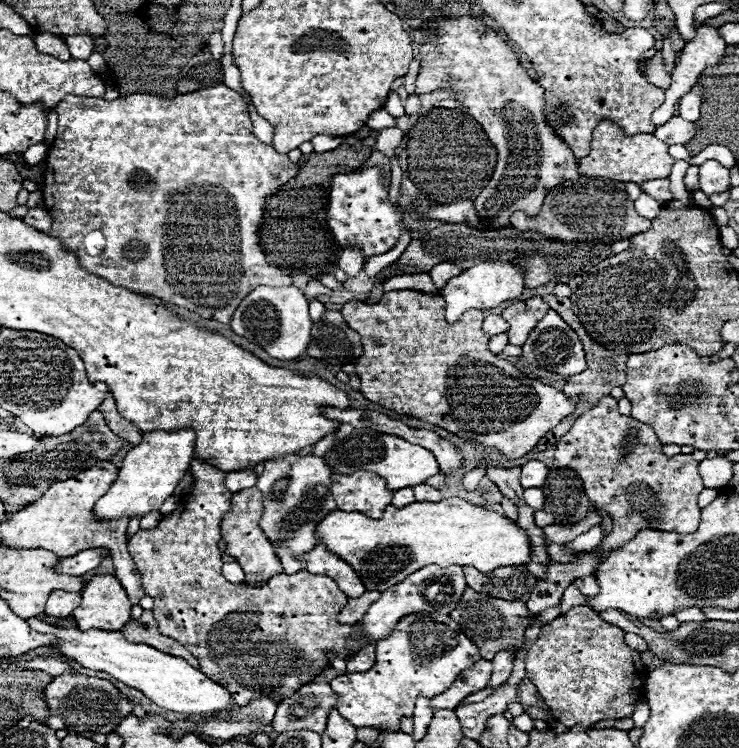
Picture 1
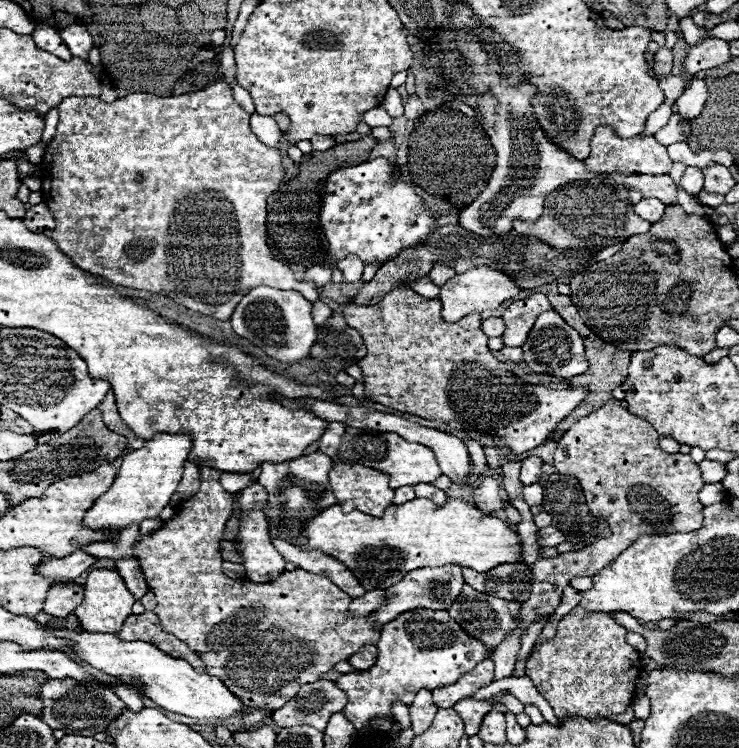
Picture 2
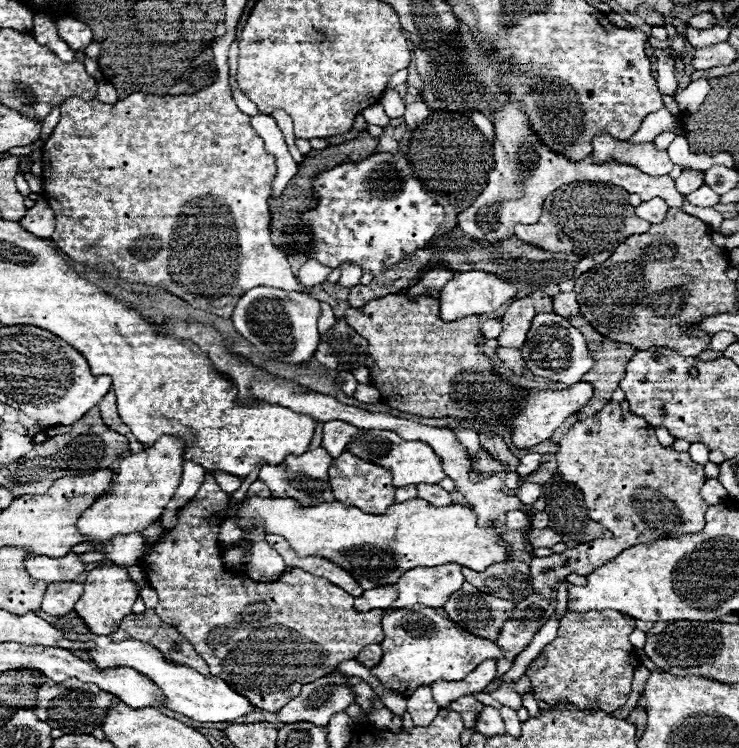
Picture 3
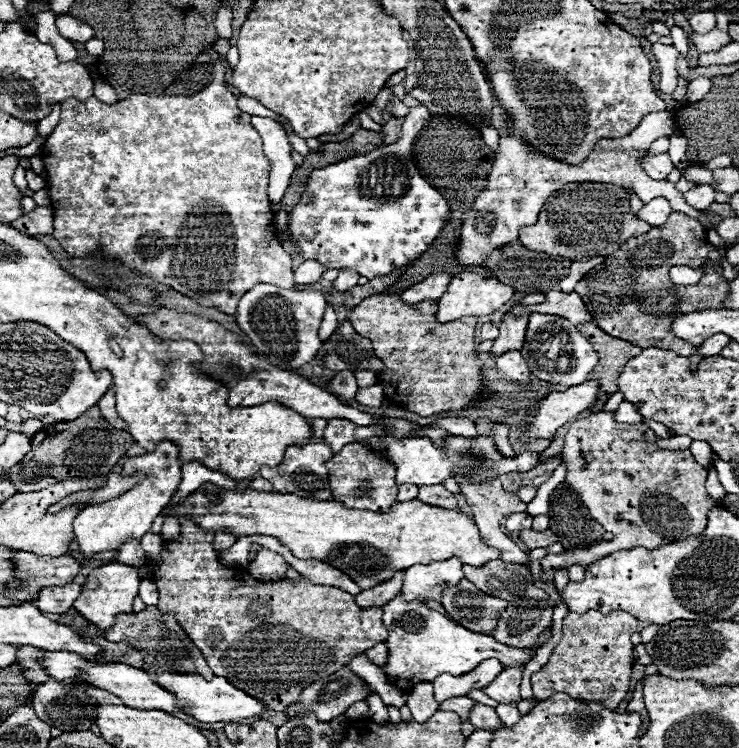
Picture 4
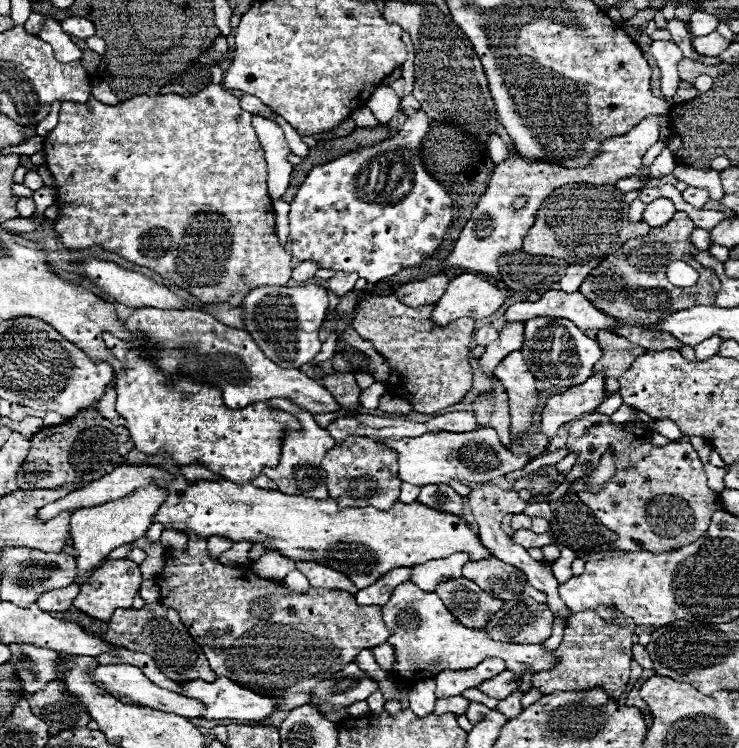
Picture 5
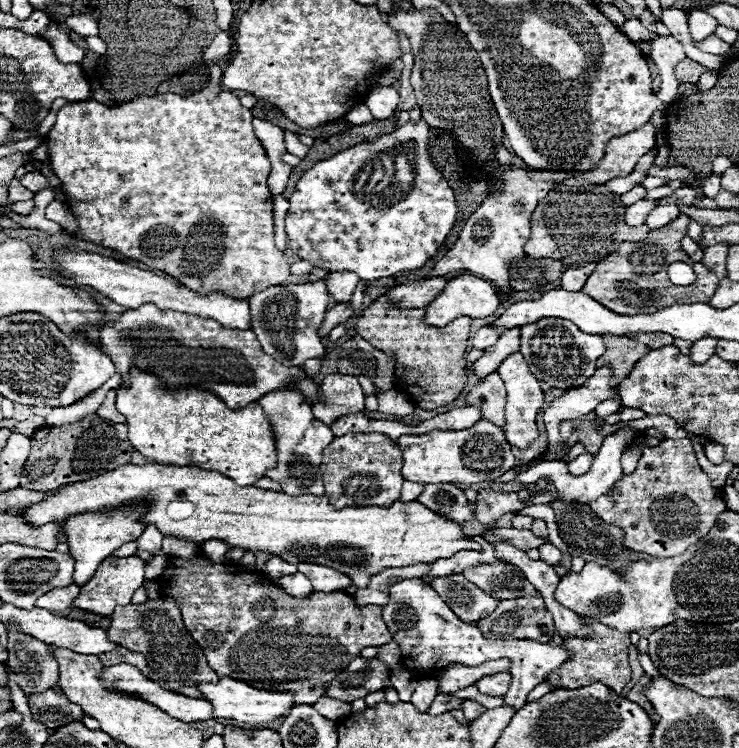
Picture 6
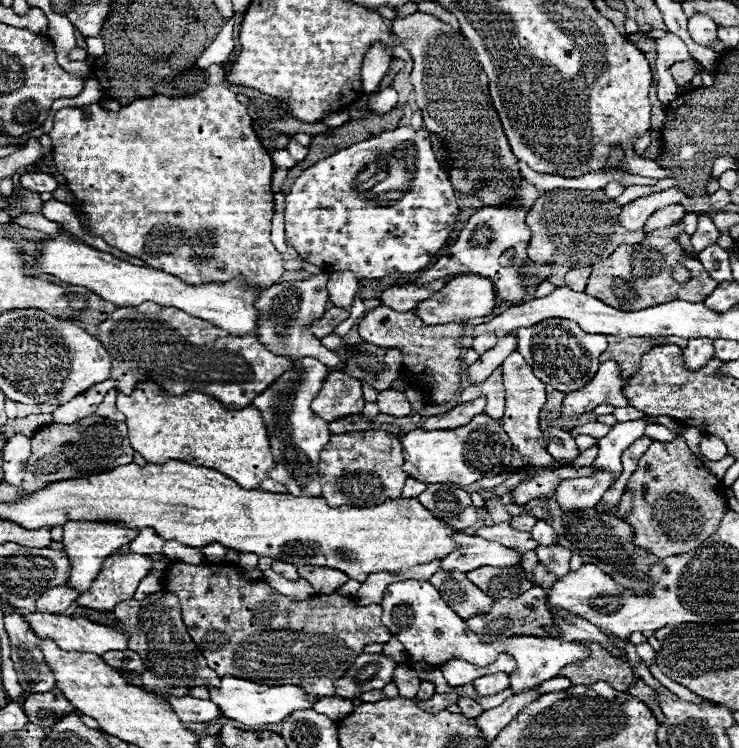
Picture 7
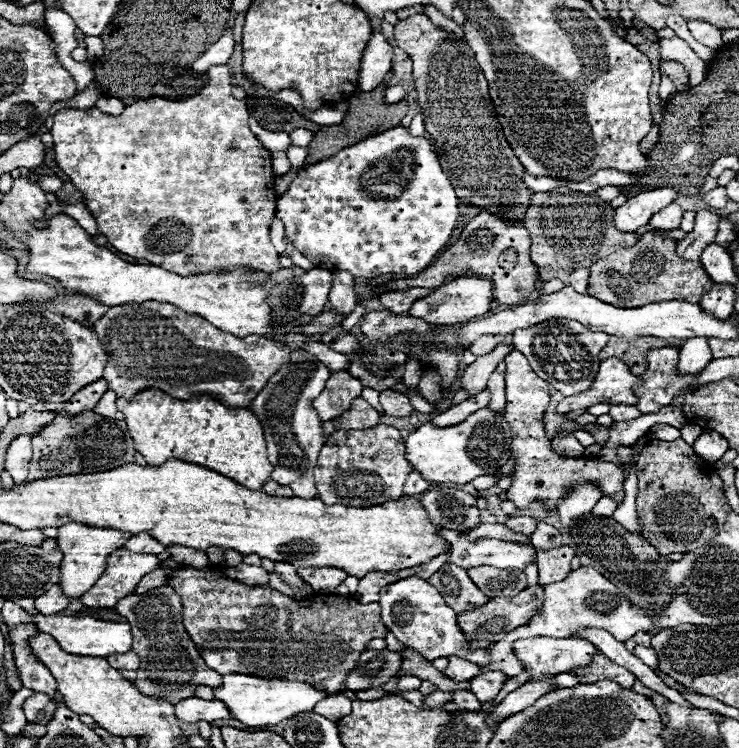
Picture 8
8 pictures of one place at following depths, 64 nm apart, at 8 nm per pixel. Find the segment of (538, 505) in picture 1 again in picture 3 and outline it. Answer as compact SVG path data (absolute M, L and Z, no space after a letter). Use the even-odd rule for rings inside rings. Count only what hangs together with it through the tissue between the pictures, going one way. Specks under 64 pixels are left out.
M524 482L518 491L517 497L526 506L532 506L534 502L541 496L542 486L534 483Z

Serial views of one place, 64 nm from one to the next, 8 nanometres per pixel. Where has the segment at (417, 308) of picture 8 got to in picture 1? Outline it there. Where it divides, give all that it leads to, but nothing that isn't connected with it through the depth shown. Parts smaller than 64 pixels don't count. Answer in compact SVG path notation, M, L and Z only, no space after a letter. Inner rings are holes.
M482 262L468 270L464 270L460 276L454 276L448 280L446 288L440 292L446 300L446 320L454 322L458 320L466 310L478 308L488 310L496 308L504 300L514 300L524 290L524 270L518 264L500 264L500 262Z

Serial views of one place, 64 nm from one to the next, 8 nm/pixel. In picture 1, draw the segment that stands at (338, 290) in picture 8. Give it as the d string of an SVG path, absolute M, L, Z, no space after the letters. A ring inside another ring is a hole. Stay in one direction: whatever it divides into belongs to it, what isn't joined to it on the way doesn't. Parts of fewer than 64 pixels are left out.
M348 246L342 250L340 260L338 260L338 268L342 268L350 278L354 278L364 266L364 256L360 252L360 248L356 246Z

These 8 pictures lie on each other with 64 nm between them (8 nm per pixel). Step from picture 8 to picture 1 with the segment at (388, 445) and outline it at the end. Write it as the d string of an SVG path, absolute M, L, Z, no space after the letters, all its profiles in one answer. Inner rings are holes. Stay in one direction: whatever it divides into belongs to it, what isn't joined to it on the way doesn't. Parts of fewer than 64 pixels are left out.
M368 470L354 474L332 474L332 496L342 512L362 512L368 518L380 518L392 502L386 482Z

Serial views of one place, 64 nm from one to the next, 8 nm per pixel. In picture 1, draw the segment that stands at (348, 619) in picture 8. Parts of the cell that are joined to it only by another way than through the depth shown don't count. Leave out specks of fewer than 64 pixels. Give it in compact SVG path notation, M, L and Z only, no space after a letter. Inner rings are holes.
M192 460L192 490L180 506L164 516L156 528L138 530L128 540L128 552L136 564L140 584L146 596L154 598L154 616L158 622L160 632L164 636L172 636L180 640L188 652L192 652L200 660L200 670L210 678L216 680L222 688L226 688L232 696L232 702L238 706L248 704L254 696L268 696L268 694L288 694L296 692L306 682L314 680L314 672L328 664L328 656L324 648L332 650L338 656L348 656L346 640L356 632L354 626L342 626L336 622L336 614L348 602L348 596L340 592L334 580L328 576L316 576L310 572L298 572L294 576L278 574L268 580L260 588L248 588L246 584L232 584L222 576L222 558L218 550L220 542L220 520L230 510L232 492L226 488L224 478L226 472L212 468L204 460Z

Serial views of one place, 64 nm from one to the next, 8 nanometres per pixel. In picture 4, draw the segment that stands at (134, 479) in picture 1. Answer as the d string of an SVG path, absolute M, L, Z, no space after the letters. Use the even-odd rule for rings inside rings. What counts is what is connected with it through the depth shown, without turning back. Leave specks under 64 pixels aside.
M162 440L156 446L156 450L146 452L144 456L124 458L122 462L124 476L132 476L132 472L144 472L144 480L136 484L136 488L124 492L124 496L118 496L116 500L86 506L74 518L74 534L76 534L76 542L80 544L80 552L90 556L94 552L116 550L128 538L142 538L152 528L154 518L162 512L162 508L170 502L170 498L178 490L182 480L180 468L182 462L178 458L178 446L172 444L170 440L168 442Z

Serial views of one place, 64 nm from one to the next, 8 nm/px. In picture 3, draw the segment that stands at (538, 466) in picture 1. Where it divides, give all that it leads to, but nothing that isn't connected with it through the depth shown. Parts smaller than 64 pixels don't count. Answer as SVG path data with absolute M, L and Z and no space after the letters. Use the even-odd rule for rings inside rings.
M526 454L526 456L520 460L518 470L516 470L516 472L520 474L520 478L526 480L530 474L534 474L534 472L538 470L538 466L540 466L540 460L542 460L540 454Z

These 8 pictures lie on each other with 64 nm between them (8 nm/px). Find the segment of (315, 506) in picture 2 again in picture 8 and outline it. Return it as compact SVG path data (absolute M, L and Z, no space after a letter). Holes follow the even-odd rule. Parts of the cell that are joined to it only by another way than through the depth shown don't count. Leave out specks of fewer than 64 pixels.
M292 352L290 362L286 362L274 376L268 380L264 390L252 400L252 410L264 426L264 436L268 442L268 458L274 464L272 480L290 486L298 498L316 498L314 484L314 466L320 448L326 444L322 420L312 408L312 400L324 390L324 384L330 376L330 370L310 356L308 352Z

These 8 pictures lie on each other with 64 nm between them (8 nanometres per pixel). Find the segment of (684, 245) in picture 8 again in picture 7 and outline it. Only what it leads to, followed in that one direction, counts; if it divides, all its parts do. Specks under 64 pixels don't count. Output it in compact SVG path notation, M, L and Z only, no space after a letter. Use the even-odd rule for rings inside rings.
M698 216L698 230L696 234L692 234L692 246L696 252L702 252L704 248L716 244L718 238L720 238L720 230L714 224L708 216Z

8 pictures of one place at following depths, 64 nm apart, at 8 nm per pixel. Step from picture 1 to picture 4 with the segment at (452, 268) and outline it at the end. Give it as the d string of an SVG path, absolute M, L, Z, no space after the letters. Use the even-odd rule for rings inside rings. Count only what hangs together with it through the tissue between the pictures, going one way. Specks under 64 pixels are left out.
M432 272L428 278L410 286L400 296L406 304L418 304L422 300L438 300L446 292L446 286L450 284L450 280L452 280L452 274L448 272Z

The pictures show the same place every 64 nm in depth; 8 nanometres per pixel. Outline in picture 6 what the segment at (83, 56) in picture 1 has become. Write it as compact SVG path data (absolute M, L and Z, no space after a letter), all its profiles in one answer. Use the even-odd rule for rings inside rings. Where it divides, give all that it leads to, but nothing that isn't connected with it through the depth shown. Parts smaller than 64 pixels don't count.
M92 14L70 16L70 18L66 18L66 26L68 26L68 30L80 34L82 38L98 34L98 22L96 22L96 18Z

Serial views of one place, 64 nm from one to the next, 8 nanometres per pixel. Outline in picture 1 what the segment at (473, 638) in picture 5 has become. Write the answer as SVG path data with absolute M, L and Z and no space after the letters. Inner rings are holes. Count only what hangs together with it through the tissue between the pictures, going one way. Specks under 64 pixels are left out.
M420 612L404 616L392 636L376 644L376 664L368 672L336 676L330 686L340 696L338 712L356 728L398 732L400 720L412 716L418 696L432 698L446 692L456 676L476 660L480 660L478 646L464 636L450 616Z

